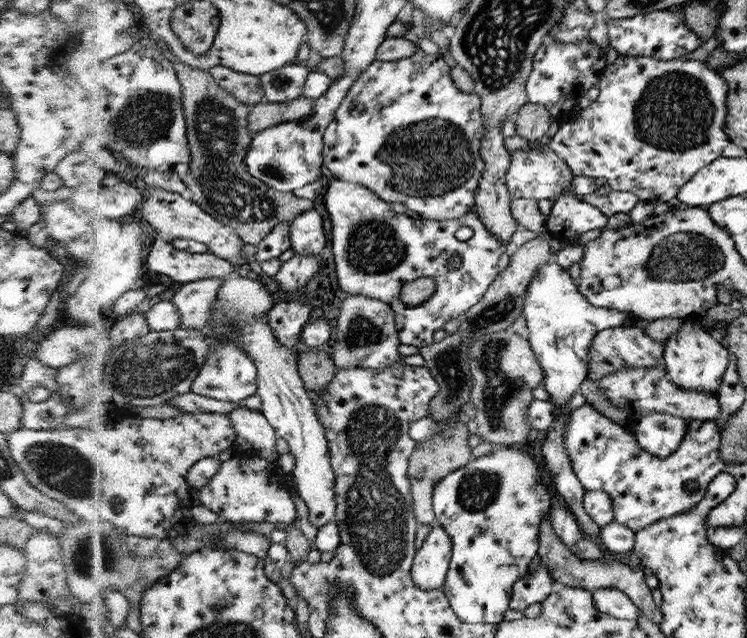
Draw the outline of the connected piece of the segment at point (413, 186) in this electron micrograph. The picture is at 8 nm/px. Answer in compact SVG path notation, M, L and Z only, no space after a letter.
M422 49L416 50L410 58L402 58L396 62L382 62L375 60L374 63L365 71L352 85L346 98L340 105L339 114L336 120L328 128L325 141L327 150L325 151L325 167L328 176L336 176L343 181L358 183L366 188L372 189L381 198L389 204L398 202L404 204L408 210L413 210L420 217L429 218L430 220L450 220L460 218L475 208L476 191L479 188L480 179L483 178L486 161L482 155L482 144L484 137L483 115L481 112L482 98L476 93L466 93L461 90L451 76L451 68L444 62L442 56L426 54Z

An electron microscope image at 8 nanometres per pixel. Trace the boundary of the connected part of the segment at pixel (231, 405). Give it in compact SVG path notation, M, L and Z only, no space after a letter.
M189 392L187 395L177 396L168 402L170 406L182 408L186 413L215 412L231 414L238 407L248 407L244 402L226 402L209 396Z

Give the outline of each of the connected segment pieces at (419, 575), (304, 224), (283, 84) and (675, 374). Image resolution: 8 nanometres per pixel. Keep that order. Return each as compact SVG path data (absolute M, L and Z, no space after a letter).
M432 524L421 550L416 552L412 577L419 588L435 590L446 585L454 544L447 530Z
M316 209L306 210L292 223L292 244L295 254L322 254L328 236L324 228L324 214Z
M293 64L262 75L266 101L288 103L304 95L311 70L305 64Z
M701 315L685 316L683 324L671 337L664 342L664 360L667 376L670 377L679 388L687 390L699 390L700 392L711 392L716 394L723 384L723 374L727 371L730 363L730 352L727 347L715 337L708 333L699 323Z

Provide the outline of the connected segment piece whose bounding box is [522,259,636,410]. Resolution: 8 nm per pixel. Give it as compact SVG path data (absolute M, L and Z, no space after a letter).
M555 259L543 264L536 277L527 288L527 295L523 302L523 316L526 319L526 328L529 332L531 347L535 356L544 368L544 386L550 394L549 401L555 404L557 410L565 410L569 400L575 392L578 392L580 384L586 380L590 367L590 348L596 334L607 328L619 327L624 324L635 324L636 318L628 316L625 312L611 308L600 308L587 300L587 297L579 291L578 284L573 280L569 272L560 268Z

